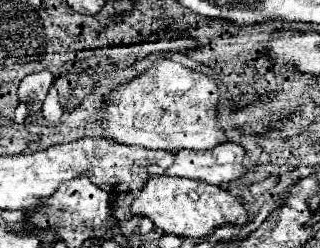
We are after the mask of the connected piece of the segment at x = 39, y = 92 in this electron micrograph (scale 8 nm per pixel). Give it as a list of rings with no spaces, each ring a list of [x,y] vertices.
[[[46,69],[46,71],[38,71],[38,73],[30,73],[20,81],[18,87],[18,99],[24,101],[28,105],[28,111],[38,111],[44,103],[44,97],[48,95],[48,89],[54,81],[54,75]]]

